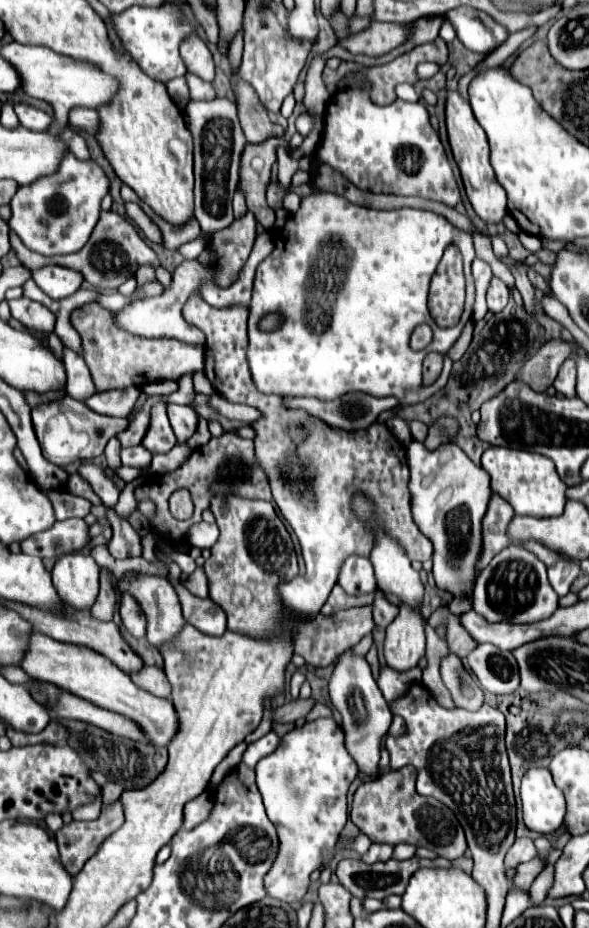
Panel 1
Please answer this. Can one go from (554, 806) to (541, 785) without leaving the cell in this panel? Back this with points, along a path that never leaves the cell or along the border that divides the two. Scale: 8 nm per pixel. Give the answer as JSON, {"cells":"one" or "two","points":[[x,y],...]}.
{"cells":"one","points":[[551,803]]}

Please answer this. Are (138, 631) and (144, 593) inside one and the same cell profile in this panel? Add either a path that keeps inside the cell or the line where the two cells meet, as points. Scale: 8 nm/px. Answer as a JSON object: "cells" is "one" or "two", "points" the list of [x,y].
{"cells":"two","points":[[120,594],[129,592],[135,597],[140,608],[145,612],[147,626],[146,638],[144,640]]}

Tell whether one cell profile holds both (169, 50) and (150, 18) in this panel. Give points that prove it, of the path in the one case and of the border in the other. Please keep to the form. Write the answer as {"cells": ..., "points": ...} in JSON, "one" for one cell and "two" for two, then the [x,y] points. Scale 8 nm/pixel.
{"cells":"one","points":[[174,39]]}

